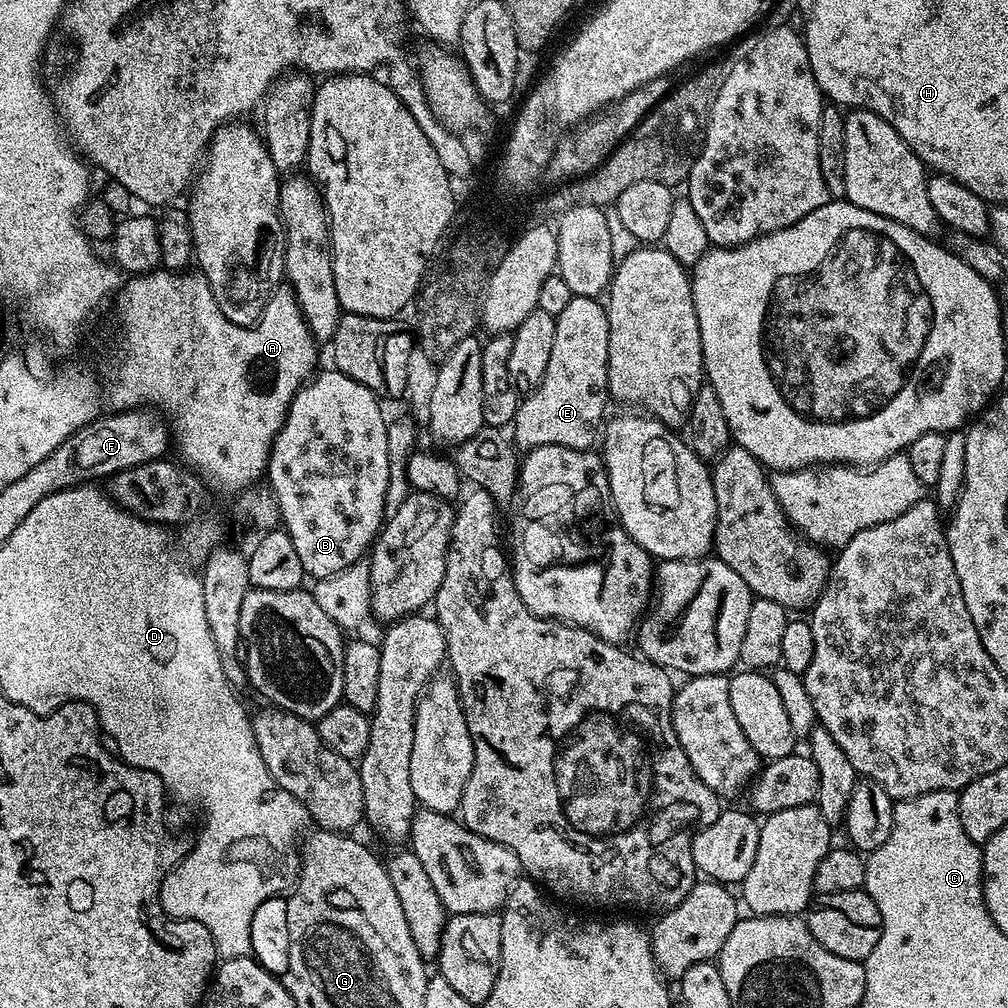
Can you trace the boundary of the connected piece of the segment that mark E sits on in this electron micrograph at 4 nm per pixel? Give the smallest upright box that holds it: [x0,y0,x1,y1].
[510,295,610,450]

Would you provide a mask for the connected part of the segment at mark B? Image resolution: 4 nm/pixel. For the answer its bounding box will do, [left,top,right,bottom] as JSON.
[266,372,390,581]

